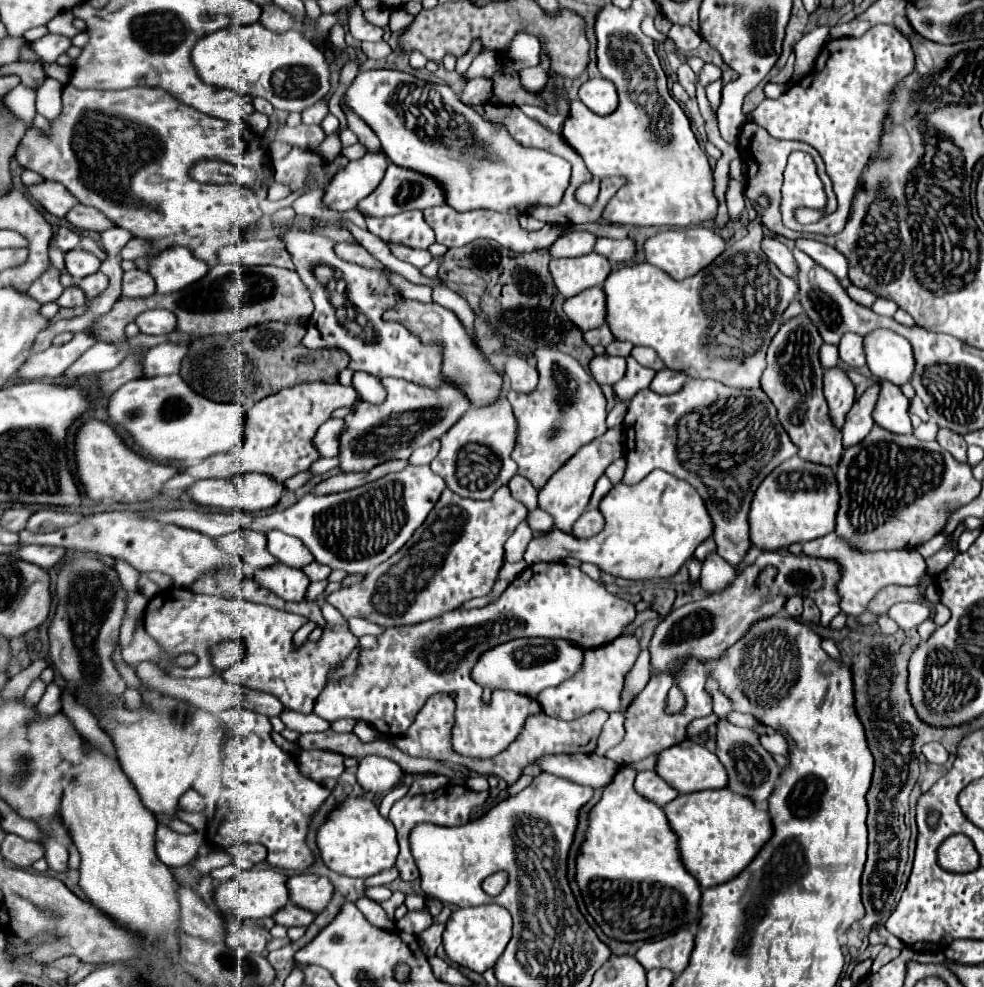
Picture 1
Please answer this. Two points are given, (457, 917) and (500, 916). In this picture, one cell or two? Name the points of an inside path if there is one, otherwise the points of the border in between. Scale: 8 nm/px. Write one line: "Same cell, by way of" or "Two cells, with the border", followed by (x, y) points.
Same cell, by way of (461, 914)

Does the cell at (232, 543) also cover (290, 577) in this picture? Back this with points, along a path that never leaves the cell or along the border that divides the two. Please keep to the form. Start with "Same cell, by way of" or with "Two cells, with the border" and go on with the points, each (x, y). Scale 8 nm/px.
Two cells, with the border (251, 577), (251, 575), (254, 572), (256, 572), (257, 569), (267, 568), (269, 565), (278, 563), (279, 561)

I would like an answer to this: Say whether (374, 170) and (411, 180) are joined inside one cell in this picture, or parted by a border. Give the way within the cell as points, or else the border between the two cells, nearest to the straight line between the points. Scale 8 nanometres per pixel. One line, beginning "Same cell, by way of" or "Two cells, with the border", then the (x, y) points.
Two cells, with the border (356, 208), (380, 184), (384, 177), (385, 169), (387, 169), (390, 162)

